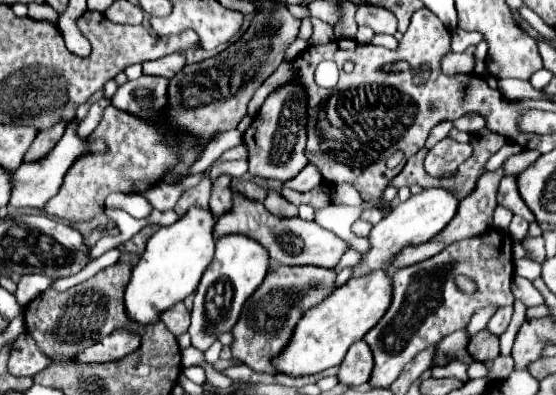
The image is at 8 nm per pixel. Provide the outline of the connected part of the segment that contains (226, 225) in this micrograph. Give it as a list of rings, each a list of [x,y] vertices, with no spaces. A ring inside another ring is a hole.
[[[234,193],[234,209],[222,217],[218,217],[214,225],[214,237],[226,237],[226,233],[246,233],[254,241],[260,241],[264,249],[268,249],[270,257],[278,265],[316,265],[332,269],[340,261],[342,253],[348,249],[344,241],[340,241],[332,231],[320,227],[314,221],[302,219],[280,219],[272,215],[262,203],[244,199],[242,195]]]

